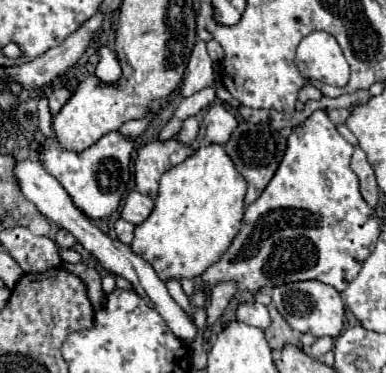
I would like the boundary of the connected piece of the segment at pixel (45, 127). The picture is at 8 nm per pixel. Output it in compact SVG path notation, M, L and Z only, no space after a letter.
M41 95L39 97L39 131L47 137L47 139L55 139L55 133L51 129L51 113L49 113L49 107L47 107L47 97Z

